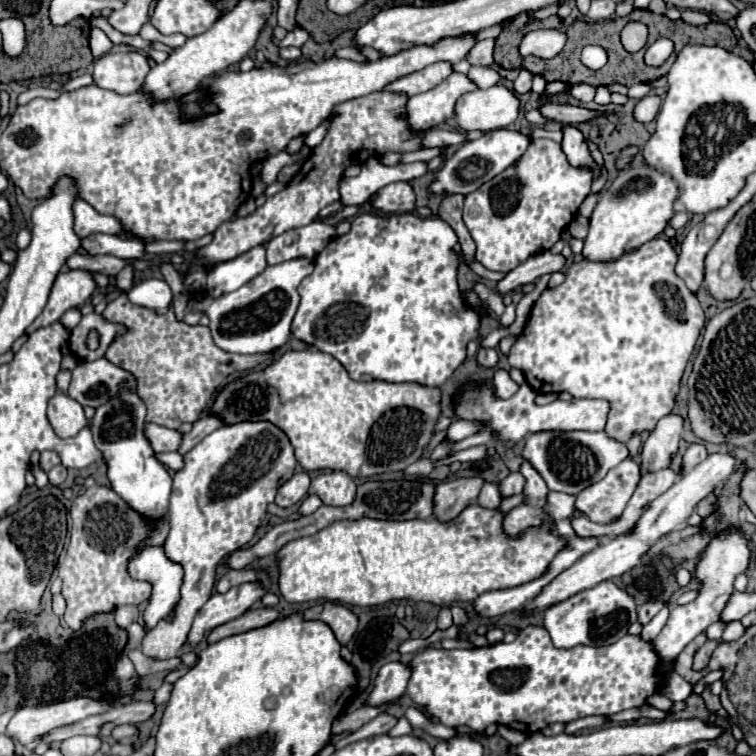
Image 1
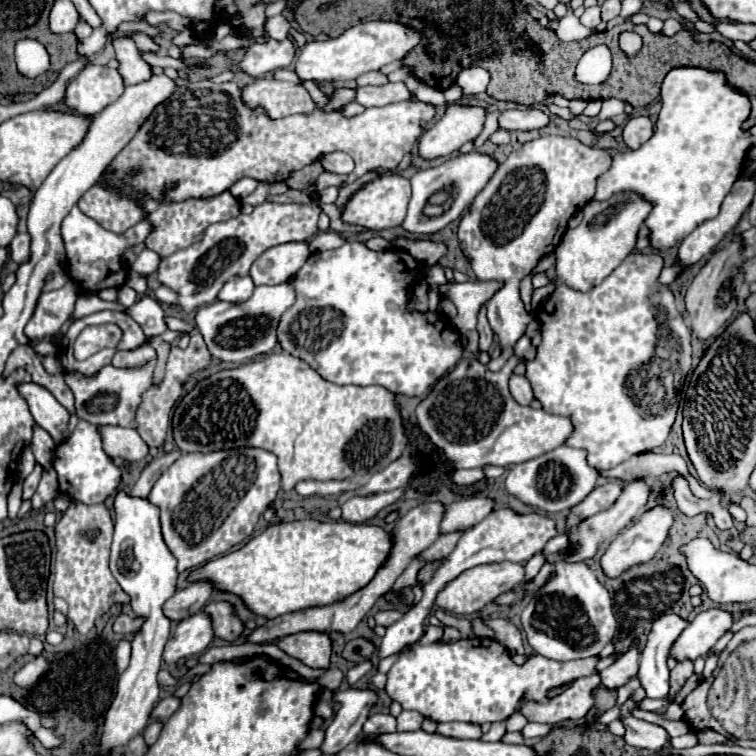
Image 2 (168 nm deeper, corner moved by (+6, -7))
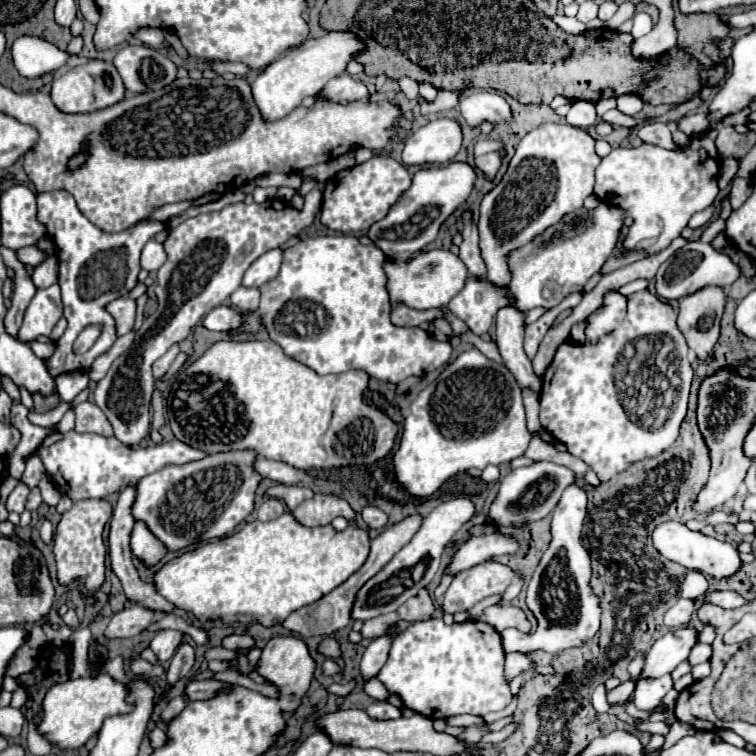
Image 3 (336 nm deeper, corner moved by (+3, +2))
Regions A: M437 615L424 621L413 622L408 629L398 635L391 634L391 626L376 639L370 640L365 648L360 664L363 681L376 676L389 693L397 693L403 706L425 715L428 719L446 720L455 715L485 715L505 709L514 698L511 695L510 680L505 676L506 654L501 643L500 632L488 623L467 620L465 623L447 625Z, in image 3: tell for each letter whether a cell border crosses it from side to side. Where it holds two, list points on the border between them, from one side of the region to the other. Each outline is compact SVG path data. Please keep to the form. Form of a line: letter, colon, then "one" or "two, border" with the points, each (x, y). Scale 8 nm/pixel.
A: two, border (396, 636), (390, 644), (386, 660), (380, 667), (377, 675)

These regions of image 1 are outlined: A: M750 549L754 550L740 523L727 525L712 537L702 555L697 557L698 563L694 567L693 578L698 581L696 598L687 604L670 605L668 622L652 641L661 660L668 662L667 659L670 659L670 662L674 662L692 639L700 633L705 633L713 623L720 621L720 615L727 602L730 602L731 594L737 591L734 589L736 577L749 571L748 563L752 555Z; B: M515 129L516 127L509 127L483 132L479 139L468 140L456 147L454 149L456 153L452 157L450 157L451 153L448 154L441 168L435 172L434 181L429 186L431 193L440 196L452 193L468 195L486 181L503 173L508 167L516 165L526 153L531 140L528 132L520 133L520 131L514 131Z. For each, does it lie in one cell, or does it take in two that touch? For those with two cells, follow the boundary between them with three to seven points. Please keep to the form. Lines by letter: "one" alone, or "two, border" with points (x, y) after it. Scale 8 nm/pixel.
A: one
B: one

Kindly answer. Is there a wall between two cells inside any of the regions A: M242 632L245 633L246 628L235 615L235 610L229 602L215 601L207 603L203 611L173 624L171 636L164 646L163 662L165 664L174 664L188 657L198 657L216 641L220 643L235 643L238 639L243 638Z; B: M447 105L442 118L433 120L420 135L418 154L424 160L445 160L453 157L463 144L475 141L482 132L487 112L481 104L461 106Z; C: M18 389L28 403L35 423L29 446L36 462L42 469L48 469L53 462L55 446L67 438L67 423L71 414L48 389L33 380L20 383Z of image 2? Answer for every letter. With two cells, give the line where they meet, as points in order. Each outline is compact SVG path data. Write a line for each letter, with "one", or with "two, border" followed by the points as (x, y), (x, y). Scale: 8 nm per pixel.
A: two, border (202, 611), (209, 617), (211, 629), (216, 640)
B: one
C: two, border (35, 425), (39, 425), (56, 444)

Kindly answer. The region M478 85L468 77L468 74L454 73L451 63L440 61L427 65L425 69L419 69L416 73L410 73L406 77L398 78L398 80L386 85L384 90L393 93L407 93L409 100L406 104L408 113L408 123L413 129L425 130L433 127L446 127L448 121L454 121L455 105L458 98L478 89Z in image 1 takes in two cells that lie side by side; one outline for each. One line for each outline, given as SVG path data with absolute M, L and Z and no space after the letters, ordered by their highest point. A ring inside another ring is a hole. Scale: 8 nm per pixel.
M446 61L427 65L425 69L419 69L416 73L410 73L406 77L386 85L384 90L393 93L407 93L407 96L414 96L425 91L430 91L434 87L446 81L452 74L452 65Z
M452 72L446 81L434 89L409 96L406 104L408 123L418 130L446 127L448 125L444 123L450 119L454 121L458 98L478 88L468 74Z

